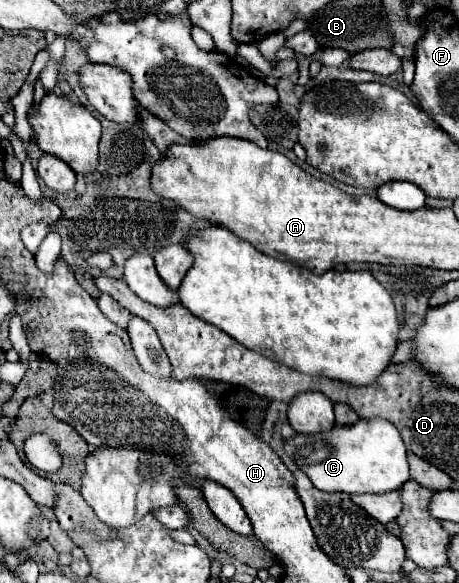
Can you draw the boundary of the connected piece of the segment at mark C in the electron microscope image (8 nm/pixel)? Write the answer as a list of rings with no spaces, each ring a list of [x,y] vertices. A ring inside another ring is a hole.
[[[383,418],[357,420],[351,426],[333,426],[319,434],[295,434],[283,440],[283,446],[297,468],[323,492],[383,494],[399,490],[399,486],[409,480],[407,448],[403,446],[399,430]]]

